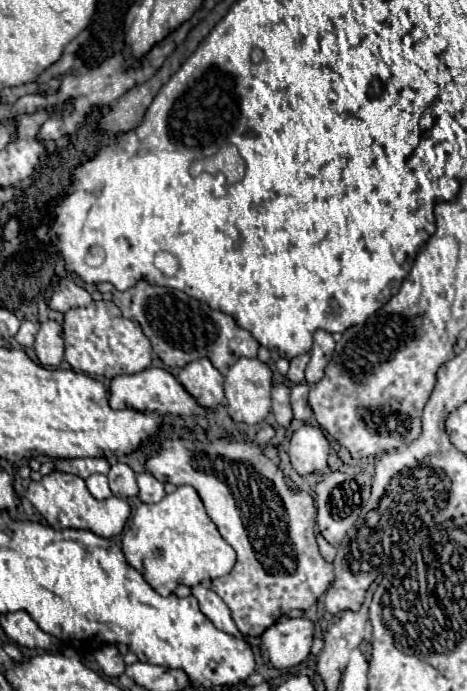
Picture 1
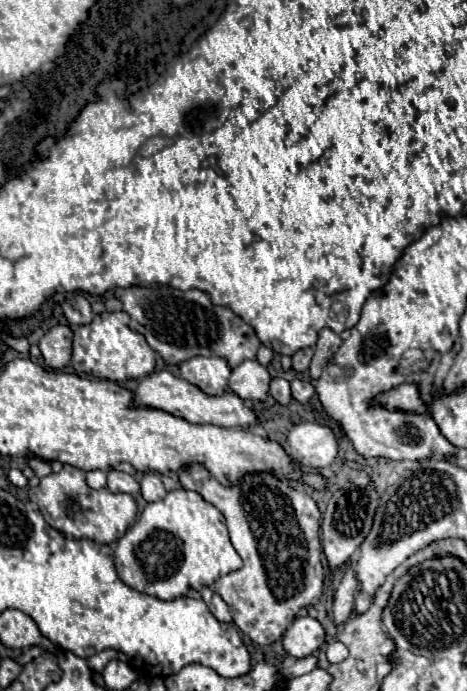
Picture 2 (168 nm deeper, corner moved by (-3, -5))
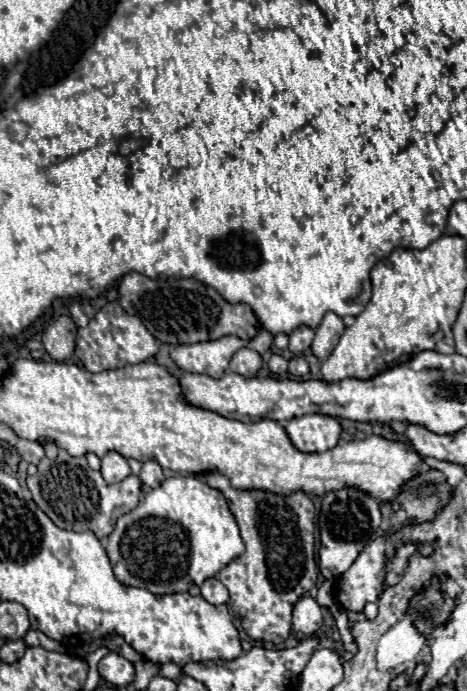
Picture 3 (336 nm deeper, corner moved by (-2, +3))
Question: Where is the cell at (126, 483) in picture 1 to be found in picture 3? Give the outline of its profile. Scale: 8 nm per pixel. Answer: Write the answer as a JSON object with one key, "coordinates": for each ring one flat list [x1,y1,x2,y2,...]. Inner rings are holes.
{"coordinates":[[108,452,104,458,102,458,102,476,108,484,116,484,116,482,122,482,126,476,130,476,132,470,126,462,124,456,120,456,118,452]]}

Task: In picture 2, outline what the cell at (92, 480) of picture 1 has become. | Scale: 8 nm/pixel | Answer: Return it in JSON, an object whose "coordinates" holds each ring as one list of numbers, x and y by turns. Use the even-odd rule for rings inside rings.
{"coordinates":[[91,470,91,472,87,472,87,484,95,490,103,488,107,484,107,474,103,470]]}

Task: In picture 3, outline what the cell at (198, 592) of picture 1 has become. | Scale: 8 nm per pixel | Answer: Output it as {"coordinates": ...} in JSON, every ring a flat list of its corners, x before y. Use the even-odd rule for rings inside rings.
{"coordinates":[[208,578,202,586,202,598,214,606,220,606,220,604,226,604,228,602,228,590,226,586,216,580,216,578]]}

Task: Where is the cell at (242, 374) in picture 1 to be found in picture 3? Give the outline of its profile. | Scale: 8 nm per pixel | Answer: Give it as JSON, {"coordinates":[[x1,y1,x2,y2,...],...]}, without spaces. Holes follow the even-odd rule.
{"coordinates":[[240,348,230,360,230,370,244,378,254,378,260,368,262,368,262,358,258,352,250,348]]}

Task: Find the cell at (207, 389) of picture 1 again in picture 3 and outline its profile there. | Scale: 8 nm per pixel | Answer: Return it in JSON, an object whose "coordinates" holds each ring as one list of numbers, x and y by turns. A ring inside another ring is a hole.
{"coordinates":[[224,336,220,340,204,344,174,346,170,350,170,356,186,372,220,378,228,370,232,354,244,346,246,346,244,340,236,340,236,336]]}

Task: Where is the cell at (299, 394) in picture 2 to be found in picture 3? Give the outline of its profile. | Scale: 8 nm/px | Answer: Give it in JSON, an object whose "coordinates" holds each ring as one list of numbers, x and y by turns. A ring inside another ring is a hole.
{"coordinates":[[292,356,292,358,290,358,288,374,290,374,292,378,302,378,302,376,306,376,308,372,310,372,310,368,308,368,308,364,306,364,306,360,304,360,302,356]]}

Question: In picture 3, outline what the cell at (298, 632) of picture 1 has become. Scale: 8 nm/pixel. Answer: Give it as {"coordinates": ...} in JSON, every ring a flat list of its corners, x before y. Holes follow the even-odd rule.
{"coordinates":[[302,596,302,598,294,604,292,628,294,628,298,634,312,636,312,634,316,634,322,626,324,626,324,618,322,618,320,606,316,604,314,598]]}

